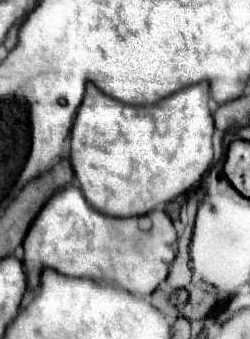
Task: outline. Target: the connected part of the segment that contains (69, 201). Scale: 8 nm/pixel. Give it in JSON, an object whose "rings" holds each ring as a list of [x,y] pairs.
{"rings":[[[70,185],[60,189],[42,207],[24,239],[24,269],[28,275],[28,287],[38,287],[42,269],[50,267],[62,275],[90,277],[118,285],[136,295],[152,293],[168,277],[168,269],[176,257],[176,229],[170,217],[156,209],[146,217],[138,217],[138,247],[120,247],[128,245],[122,235],[126,225],[128,219],[108,219],[92,209],[80,187]]]}

